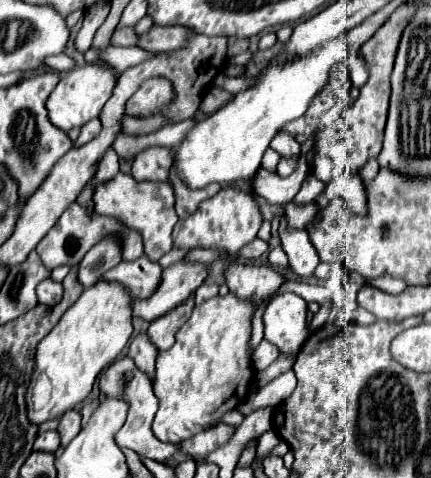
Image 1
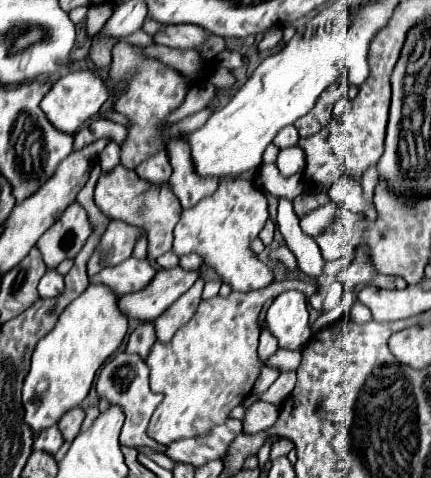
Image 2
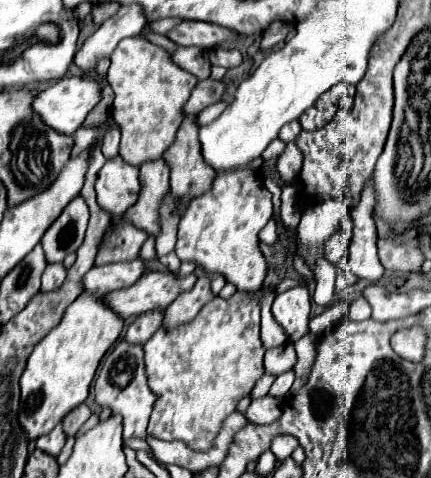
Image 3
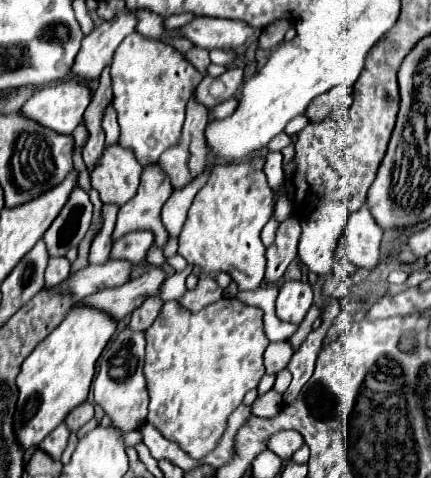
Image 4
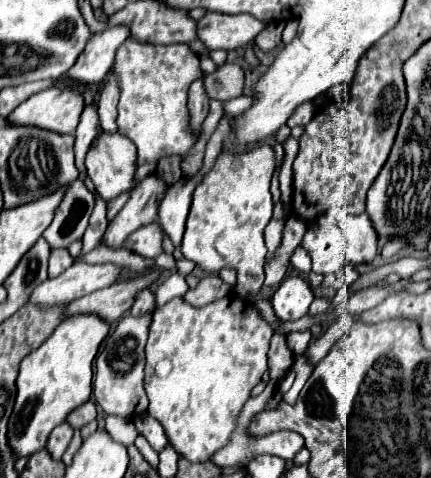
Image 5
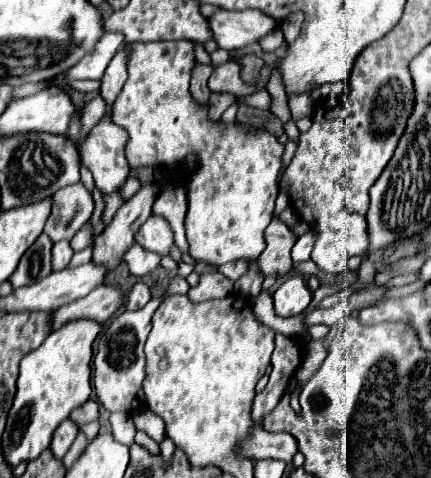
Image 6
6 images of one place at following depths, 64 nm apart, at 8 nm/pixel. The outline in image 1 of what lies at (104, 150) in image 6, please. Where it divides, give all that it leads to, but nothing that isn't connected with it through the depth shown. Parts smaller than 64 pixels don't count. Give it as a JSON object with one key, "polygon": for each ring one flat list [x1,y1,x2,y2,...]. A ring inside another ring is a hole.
{"polygon":[[118,172,112,182,98,184,94,192,94,210,102,216,118,218,122,224,136,228,144,240,144,254,158,262,172,250,172,228,178,222,174,212,174,188,170,182,136,182,130,174]]}

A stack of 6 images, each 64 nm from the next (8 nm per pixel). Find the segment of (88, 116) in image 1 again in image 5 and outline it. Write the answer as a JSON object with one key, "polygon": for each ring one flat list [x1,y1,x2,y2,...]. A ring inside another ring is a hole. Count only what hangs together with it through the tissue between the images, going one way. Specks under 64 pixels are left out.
{"polygon":[[52,86,22,102,8,120,12,124,38,126,58,134,74,134,84,106,84,96,78,90]]}

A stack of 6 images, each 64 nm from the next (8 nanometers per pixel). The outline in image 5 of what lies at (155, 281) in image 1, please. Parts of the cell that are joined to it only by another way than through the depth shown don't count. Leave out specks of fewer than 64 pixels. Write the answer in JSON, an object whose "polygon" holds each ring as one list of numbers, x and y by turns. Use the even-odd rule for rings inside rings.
{"polygon":[[74,262,64,274,58,278,46,280,38,288,34,288,30,302,40,306,56,306,70,304,80,296,86,296,94,290,106,288,120,278,122,266,116,264,86,264]]}

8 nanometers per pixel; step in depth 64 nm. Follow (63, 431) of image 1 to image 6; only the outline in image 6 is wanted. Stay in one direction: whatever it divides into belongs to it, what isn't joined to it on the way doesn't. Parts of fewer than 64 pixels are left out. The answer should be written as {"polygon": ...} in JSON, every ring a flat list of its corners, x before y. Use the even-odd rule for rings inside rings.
{"polygon":[[90,398,86,404,82,404,80,408,76,408,72,414,70,414,70,420,78,426,82,424,88,424,92,420,98,418,98,402,94,398]]}

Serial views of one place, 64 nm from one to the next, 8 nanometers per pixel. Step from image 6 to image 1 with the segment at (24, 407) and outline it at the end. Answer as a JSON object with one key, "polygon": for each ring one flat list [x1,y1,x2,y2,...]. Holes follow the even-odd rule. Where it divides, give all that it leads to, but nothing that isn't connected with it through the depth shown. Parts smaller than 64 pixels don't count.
{"polygon":[[100,280,100,284,82,292,54,330,38,344,36,368,26,394,28,418,34,424,60,418,90,394,96,376,116,360,132,336,132,300,122,284]]}

